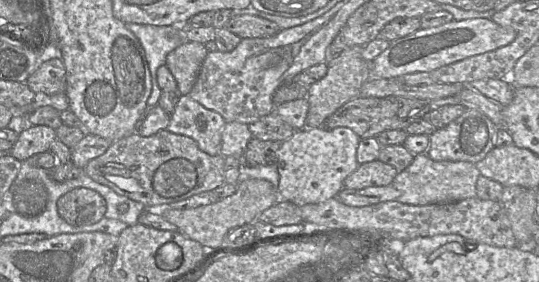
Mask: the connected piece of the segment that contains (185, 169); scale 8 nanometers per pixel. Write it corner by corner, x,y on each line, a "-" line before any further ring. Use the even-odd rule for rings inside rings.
164,129
148,137
132,133
112,142
104,154
88,162
84,172
94,181
110,187
116,193
143,203
147,209
157,209
225,184
224,160
225,157
221,154
211,156
202,151
192,138

